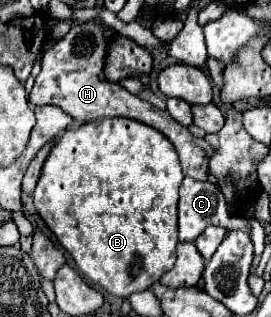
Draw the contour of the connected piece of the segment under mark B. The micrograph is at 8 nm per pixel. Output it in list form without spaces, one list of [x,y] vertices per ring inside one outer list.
[[[102,119],[64,131],[44,163],[34,189],[34,205],[58,243],[72,255],[84,277],[106,289],[110,295],[126,299],[132,293],[148,289],[176,263],[176,213],[182,179],[178,153],[160,131],[132,119]]]

